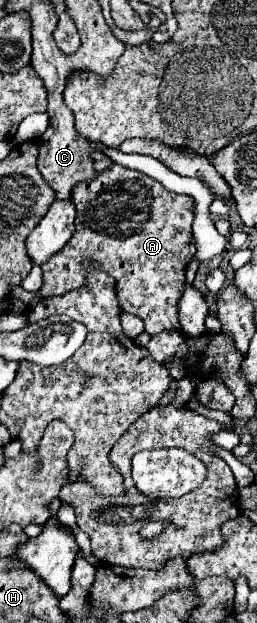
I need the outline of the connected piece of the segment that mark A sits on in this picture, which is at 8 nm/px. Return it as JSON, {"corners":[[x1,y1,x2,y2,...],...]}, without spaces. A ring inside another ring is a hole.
{"corners":[[121,165,111,167,111,171,103,171,103,175,91,183,81,183,75,187,75,191,71,191,71,199,77,209,75,233,61,251,51,255,41,265,43,285,39,293,43,297,53,297,87,285,87,270,83,269,83,263,86,260,99,261,99,265,117,279,121,311,137,315,145,323,145,331,149,335,163,329,179,329,177,301,185,285,185,267,195,255,195,239,191,229,195,219,195,199,167,191,159,181,147,177,145,173]]}

